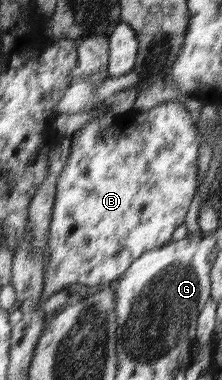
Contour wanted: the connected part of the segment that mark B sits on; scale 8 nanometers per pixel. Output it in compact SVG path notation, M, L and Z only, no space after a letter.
M102 101L95 105L90 111L100 111L98 118L90 120L84 128L76 128L71 139L71 150L69 151L69 158L67 166L62 170L58 178L58 186L56 186L56 200L54 201L53 216L51 219L51 226L49 229L48 245L46 246L46 260L43 275L43 292L41 293L42 301L47 300L53 293L65 289L67 285L74 285L74 283L81 283L90 287L98 285L99 283L109 283L116 281L125 271L130 267L130 264L138 259L143 253L149 249L163 246L165 243L171 241L172 233L176 231L184 223L186 212L189 205L192 203L196 194L196 188L200 184L199 180L199 140L196 136L196 129L194 129L193 118L191 113L186 113L184 104L180 102L166 102L147 111L138 111L138 121L140 121L140 135L118 135L118 133L108 133L110 127L114 127L116 115L111 111L106 112L108 104Z

